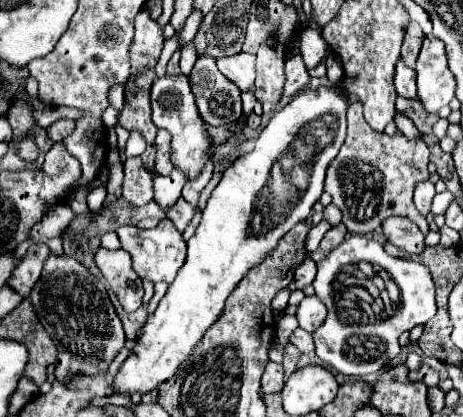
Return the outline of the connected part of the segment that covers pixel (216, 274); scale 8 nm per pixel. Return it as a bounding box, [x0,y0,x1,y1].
[114,88,348,394]

